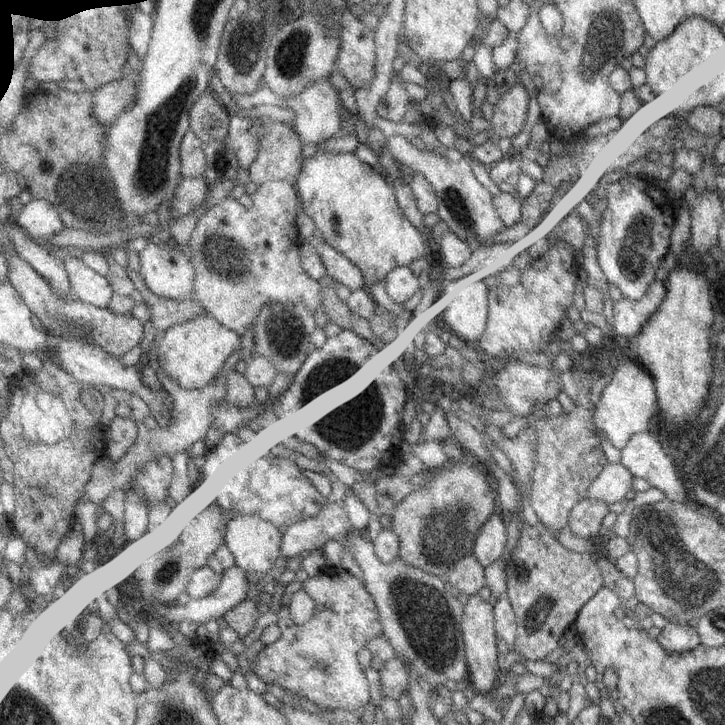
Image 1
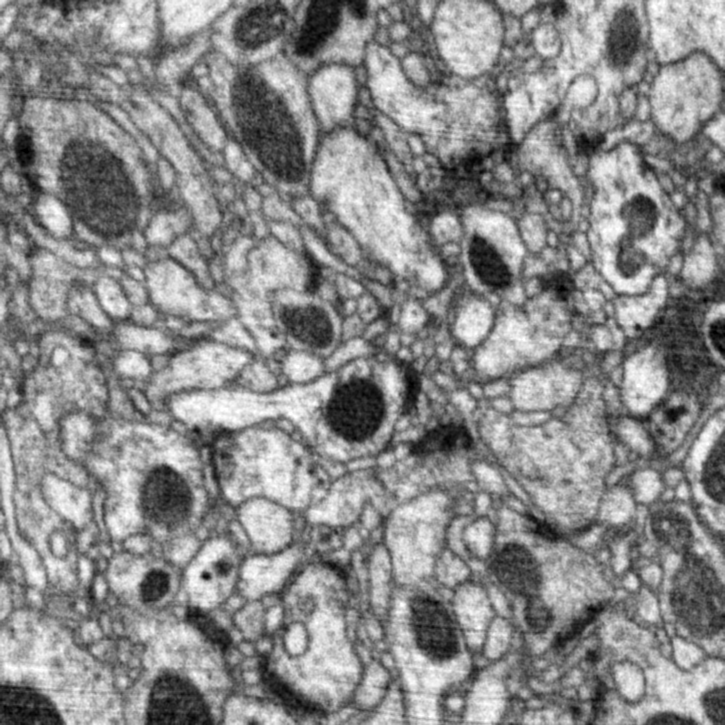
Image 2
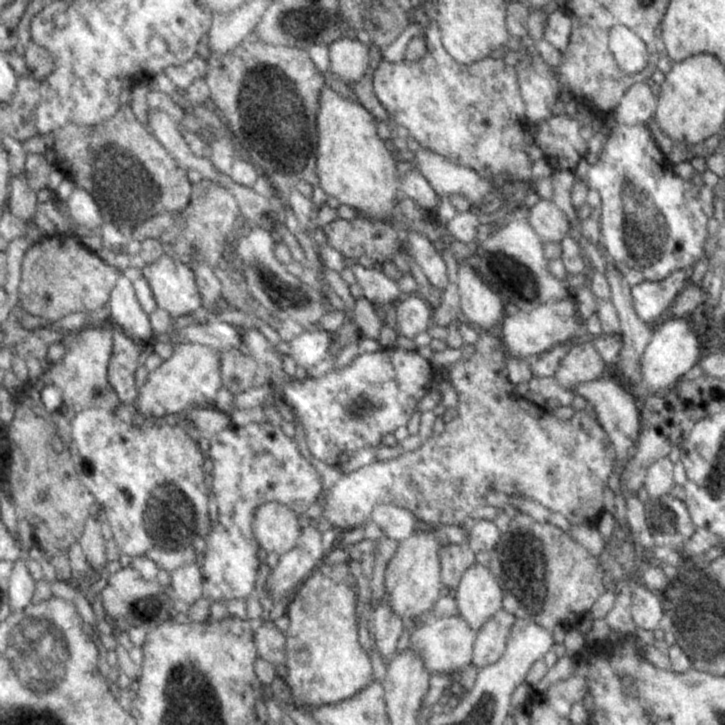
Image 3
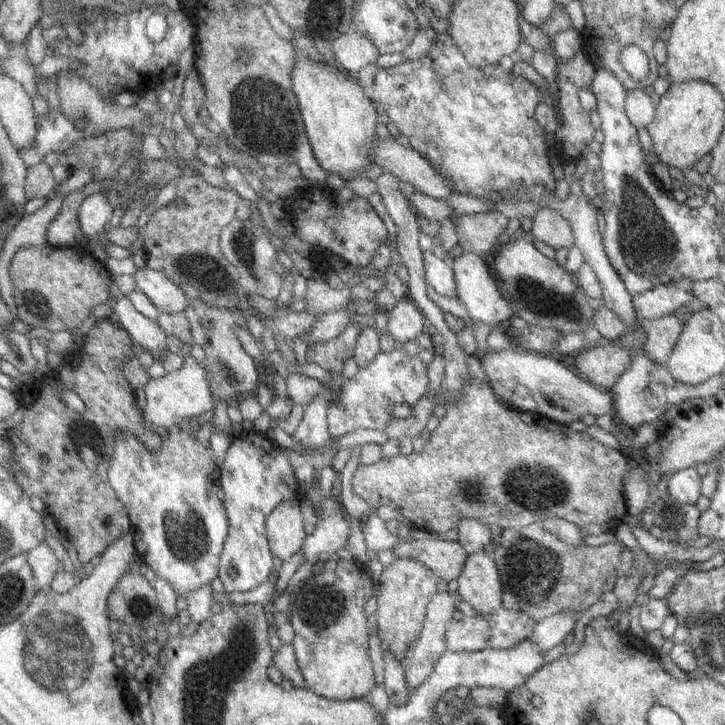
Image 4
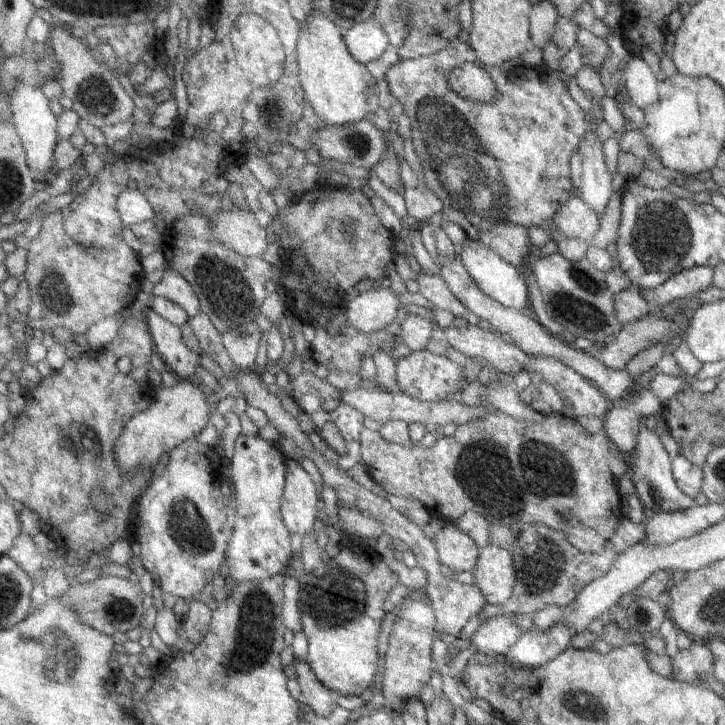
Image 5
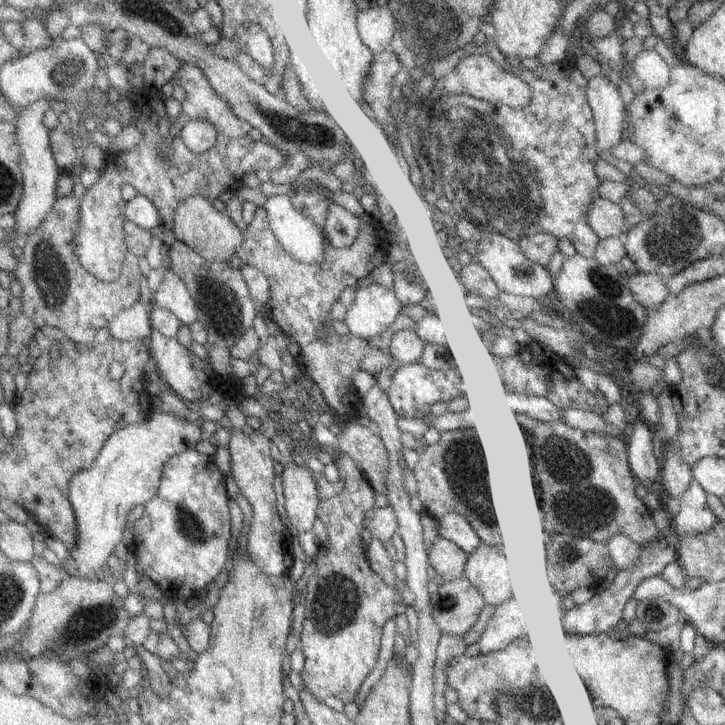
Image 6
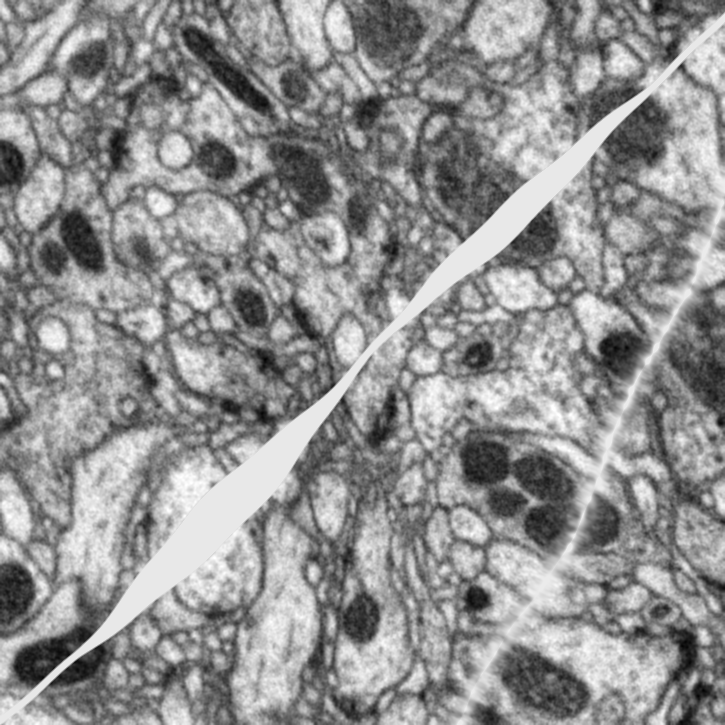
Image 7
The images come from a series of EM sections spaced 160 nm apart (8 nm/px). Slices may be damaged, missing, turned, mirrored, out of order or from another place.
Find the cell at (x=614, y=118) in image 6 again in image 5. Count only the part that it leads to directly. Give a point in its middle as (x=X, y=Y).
(x=596, y=189)

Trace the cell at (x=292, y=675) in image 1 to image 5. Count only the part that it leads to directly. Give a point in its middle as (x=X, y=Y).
(x=343, y=611)

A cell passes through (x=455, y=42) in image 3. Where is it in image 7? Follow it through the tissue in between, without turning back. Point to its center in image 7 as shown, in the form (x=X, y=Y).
(x=505, y=23)

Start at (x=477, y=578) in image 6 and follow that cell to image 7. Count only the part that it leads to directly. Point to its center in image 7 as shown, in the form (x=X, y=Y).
(x=526, y=572)

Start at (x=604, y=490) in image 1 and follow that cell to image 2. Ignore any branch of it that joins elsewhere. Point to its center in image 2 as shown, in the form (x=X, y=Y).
(x=645, y=485)

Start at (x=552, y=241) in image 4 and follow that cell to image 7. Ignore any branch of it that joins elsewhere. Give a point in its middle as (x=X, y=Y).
(x=629, y=234)

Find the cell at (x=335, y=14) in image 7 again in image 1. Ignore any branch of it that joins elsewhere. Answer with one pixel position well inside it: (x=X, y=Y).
(x=318, y=119)

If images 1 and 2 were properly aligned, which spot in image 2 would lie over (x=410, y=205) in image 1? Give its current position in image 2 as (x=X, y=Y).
(x=425, y=231)

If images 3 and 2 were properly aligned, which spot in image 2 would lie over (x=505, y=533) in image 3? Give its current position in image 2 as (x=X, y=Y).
(x=501, y=536)

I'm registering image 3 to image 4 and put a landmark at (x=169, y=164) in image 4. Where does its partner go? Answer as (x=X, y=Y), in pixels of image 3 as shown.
(x=180, y=158)

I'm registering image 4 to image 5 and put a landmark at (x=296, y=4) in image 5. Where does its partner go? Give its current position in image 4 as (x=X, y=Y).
(x=284, y=7)

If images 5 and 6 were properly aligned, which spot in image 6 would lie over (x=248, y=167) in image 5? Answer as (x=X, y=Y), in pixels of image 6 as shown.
(x=232, y=174)

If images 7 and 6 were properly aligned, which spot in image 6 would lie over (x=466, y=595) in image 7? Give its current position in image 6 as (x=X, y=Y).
(x=454, y=595)

